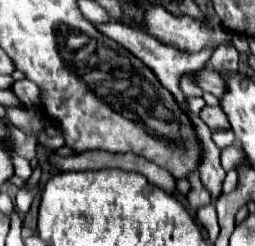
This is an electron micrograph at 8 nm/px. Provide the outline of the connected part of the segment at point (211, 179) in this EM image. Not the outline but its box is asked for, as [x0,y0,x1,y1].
[192,115,226,201]

